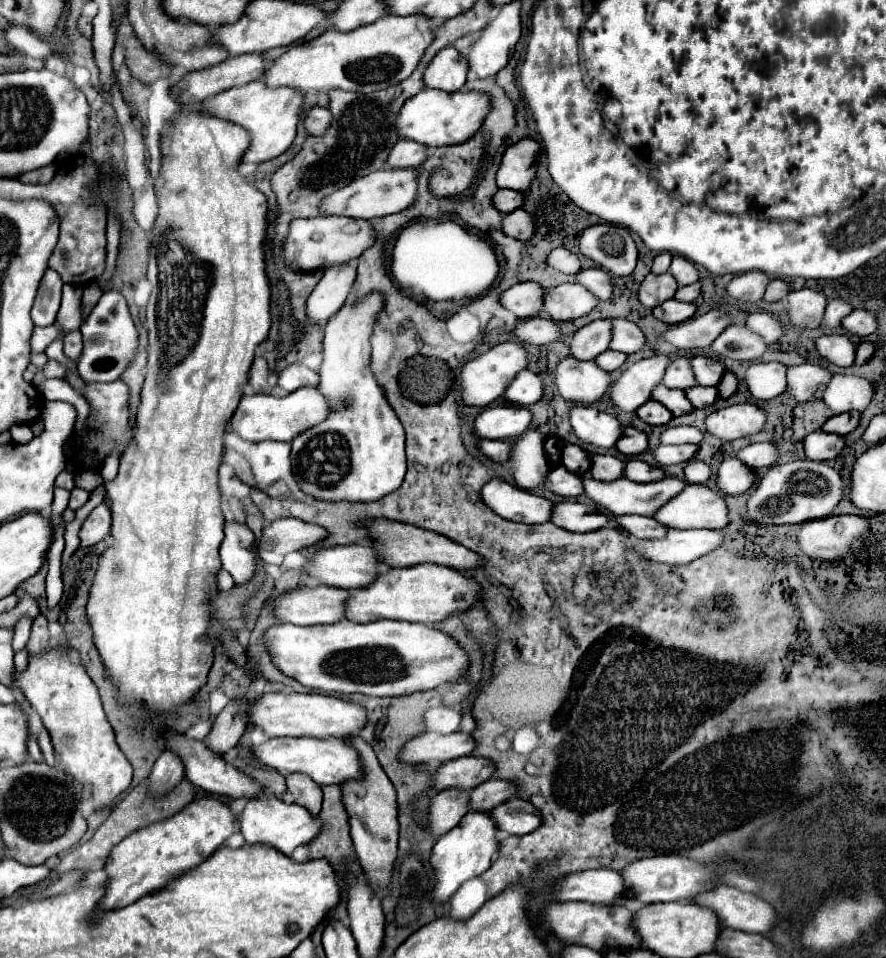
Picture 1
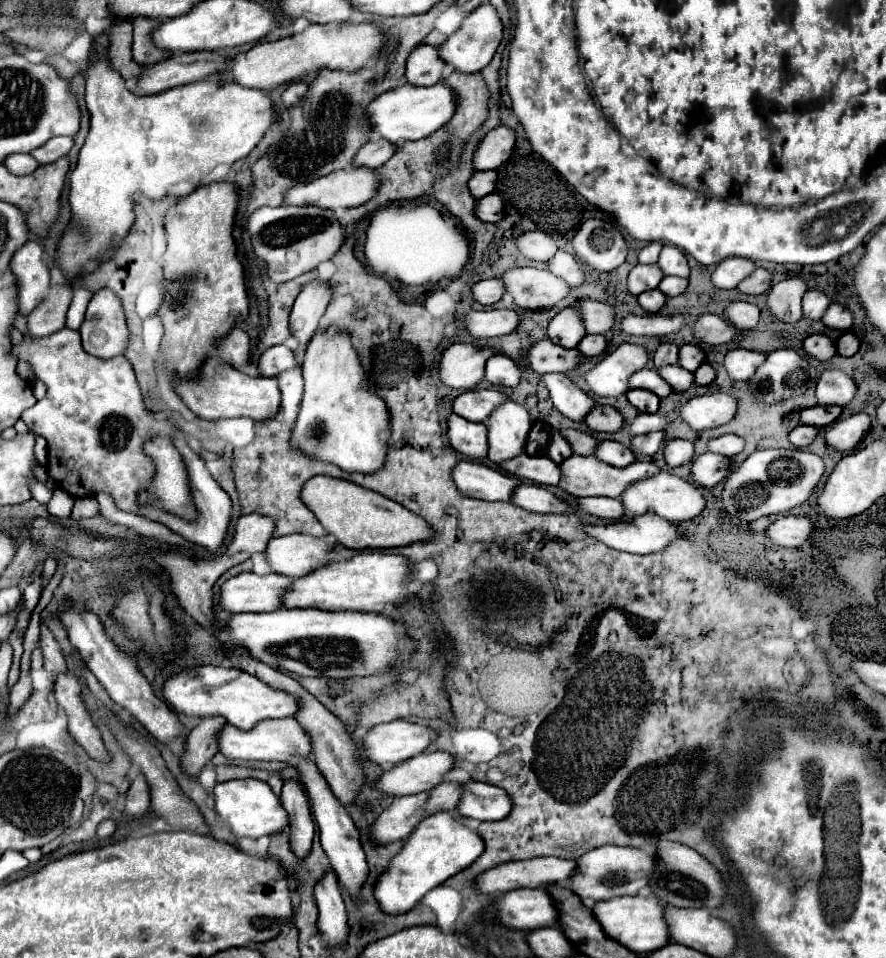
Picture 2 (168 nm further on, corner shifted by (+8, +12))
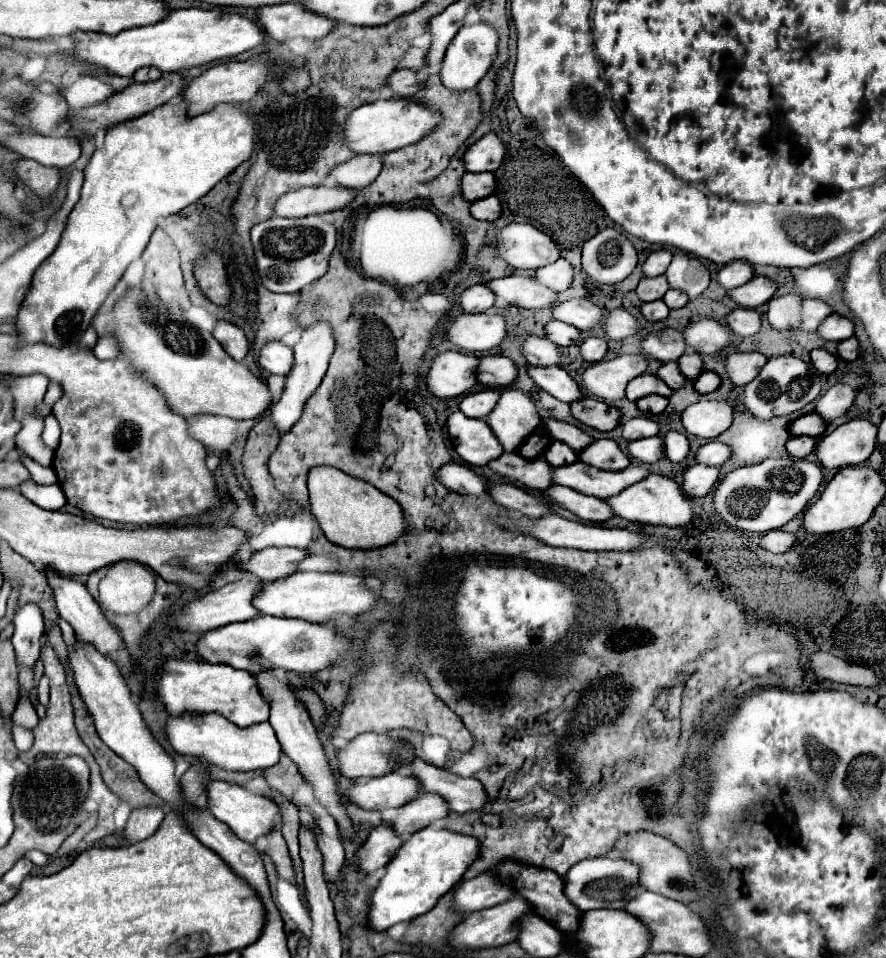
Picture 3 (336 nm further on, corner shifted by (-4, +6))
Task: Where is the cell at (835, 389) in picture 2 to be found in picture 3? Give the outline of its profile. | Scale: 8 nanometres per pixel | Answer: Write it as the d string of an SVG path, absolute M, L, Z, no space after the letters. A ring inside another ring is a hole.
M836 383L816 399L814 413L818 413L824 421L832 421L850 409L850 405L854 403L854 397L856 397L856 391L850 385Z

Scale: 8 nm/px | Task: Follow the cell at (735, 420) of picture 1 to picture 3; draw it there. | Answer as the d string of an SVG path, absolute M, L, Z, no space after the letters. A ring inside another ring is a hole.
M698 401L682 411L686 433L702 439L716 439L730 427L730 423L732 407L726 401Z

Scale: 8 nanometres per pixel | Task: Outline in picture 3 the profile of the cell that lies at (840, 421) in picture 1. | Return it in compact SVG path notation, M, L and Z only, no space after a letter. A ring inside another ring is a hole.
M808 413L798 417L794 423L790 423L792 435L808 435L808 437L820 437L826 431L826 421L822 421L816 413Z

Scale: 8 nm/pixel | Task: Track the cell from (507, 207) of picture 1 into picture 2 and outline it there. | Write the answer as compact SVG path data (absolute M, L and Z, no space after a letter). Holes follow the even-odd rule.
M476 171L472 175L472 181L468 181L468 187L470 187L470 193L476 197L476 199L482 199L490 193L494 193L496 189L496 171Z

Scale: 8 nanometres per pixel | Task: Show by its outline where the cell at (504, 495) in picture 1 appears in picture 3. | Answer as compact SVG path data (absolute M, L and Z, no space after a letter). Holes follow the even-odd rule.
M454 461L444 463L438 471L436 471L436 479L448 487L450 491L456 491L458 495L484 495L484 479L478 477L474 471L470 471L464 465L458 465Z

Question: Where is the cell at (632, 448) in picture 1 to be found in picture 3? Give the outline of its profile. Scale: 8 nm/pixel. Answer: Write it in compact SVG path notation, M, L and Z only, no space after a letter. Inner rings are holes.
M582 397L570 403L570 409L580 423L598 431L612 431L620 421L620 411L616 407L610 407L604 401L592 397Z

